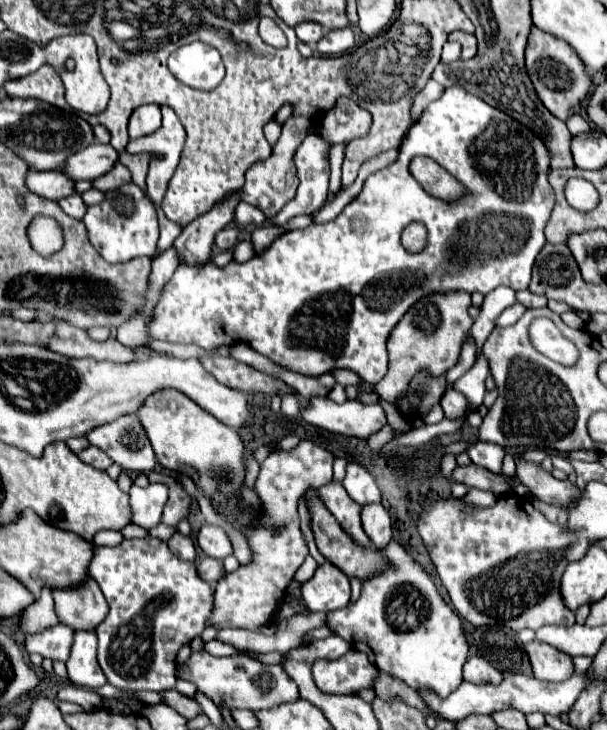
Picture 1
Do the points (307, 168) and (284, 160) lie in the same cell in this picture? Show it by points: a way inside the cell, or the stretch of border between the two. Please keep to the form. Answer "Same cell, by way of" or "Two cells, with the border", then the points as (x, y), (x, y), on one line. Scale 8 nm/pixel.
Two cells, with the border (274, 215), (296, 196), (299, 187), (299, 177), (294, 161), (295, 154), (302, 141), (309, 134), (316, 132)

